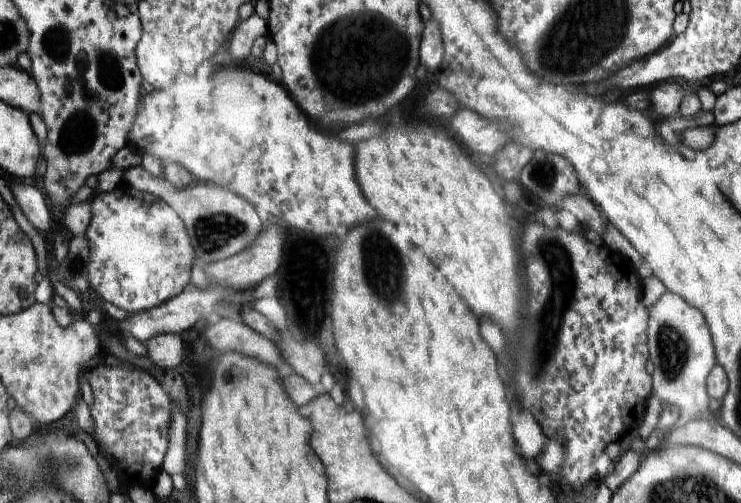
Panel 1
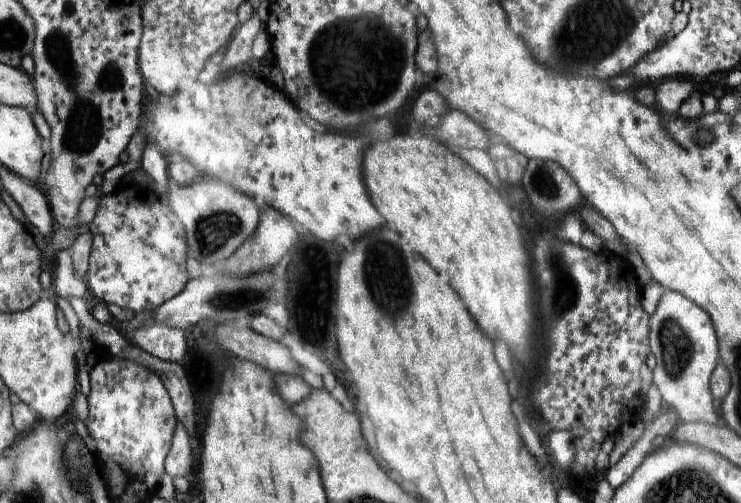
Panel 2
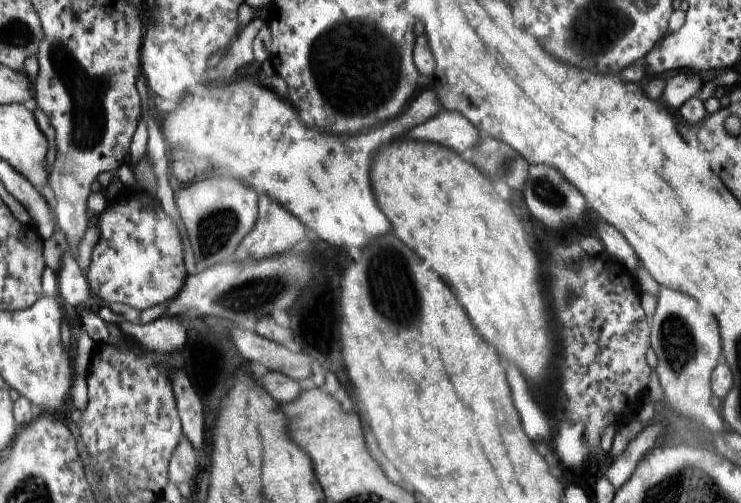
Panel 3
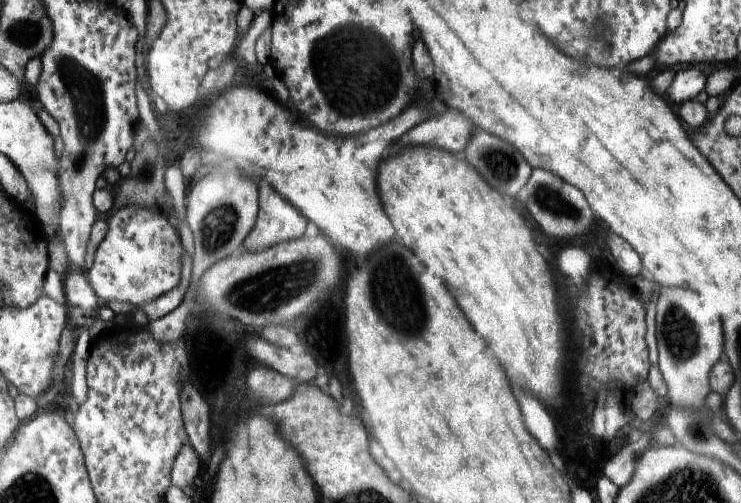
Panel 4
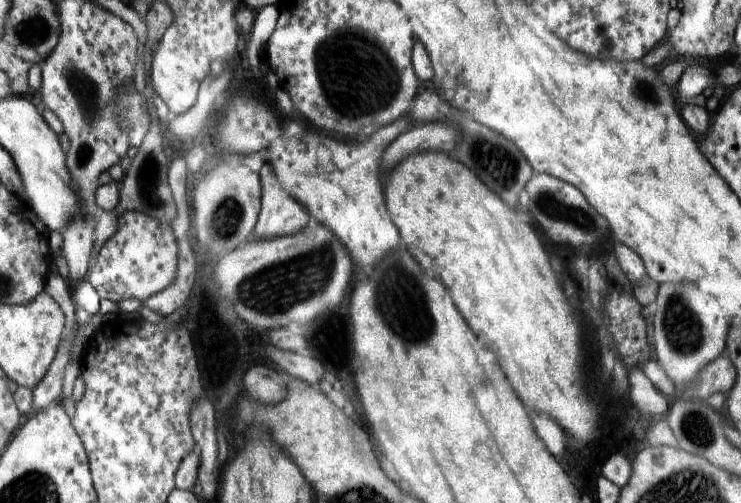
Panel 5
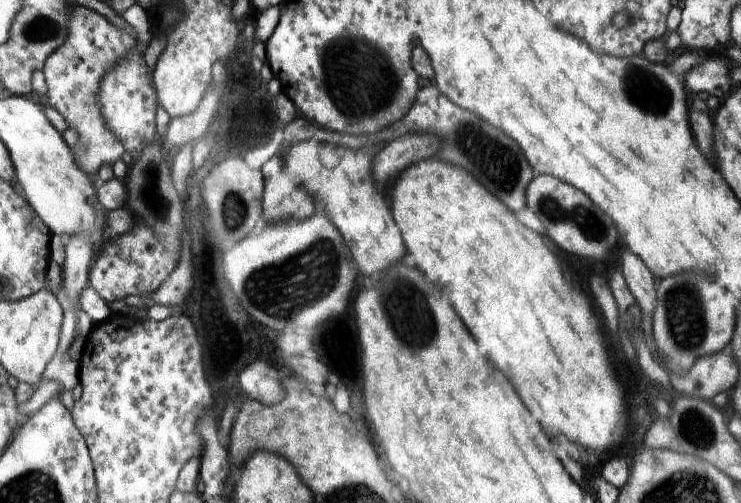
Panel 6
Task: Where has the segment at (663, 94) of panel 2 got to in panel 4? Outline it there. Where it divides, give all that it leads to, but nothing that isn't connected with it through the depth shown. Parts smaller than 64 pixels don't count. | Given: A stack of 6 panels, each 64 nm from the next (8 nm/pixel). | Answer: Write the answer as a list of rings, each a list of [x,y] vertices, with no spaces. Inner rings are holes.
[[[694,65],[686,66],[684,69],[676,71],[666,94],[674,104],[681,105],[698,96],[705,89],[706,82],[707,75],[704,74],[704,71]]]

